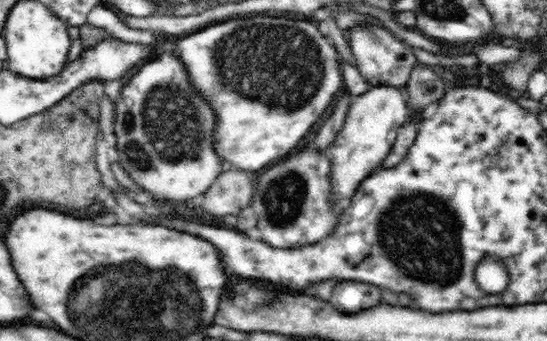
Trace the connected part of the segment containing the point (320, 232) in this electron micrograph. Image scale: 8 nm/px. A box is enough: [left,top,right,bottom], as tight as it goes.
[251,148,342,249]

